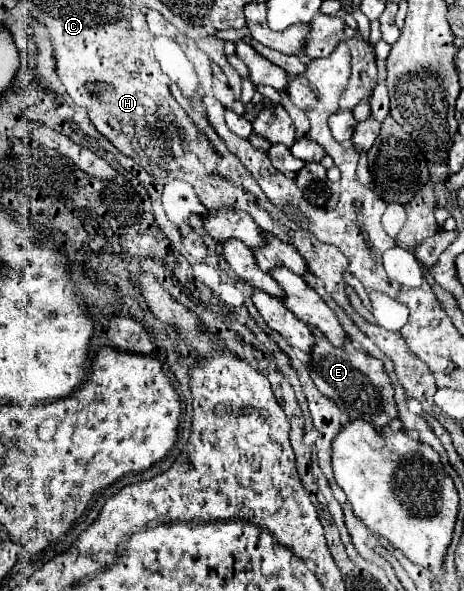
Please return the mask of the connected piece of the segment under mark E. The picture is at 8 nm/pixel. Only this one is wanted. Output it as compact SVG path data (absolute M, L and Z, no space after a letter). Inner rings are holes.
M315 330L315 350L311 354L311 378L321 394L331 398L351 418L367 420L381 430L399 416L395 406L395 386L389 380L383 362L373 356L359 352L351 342L345 348L333 346L319 330Z

